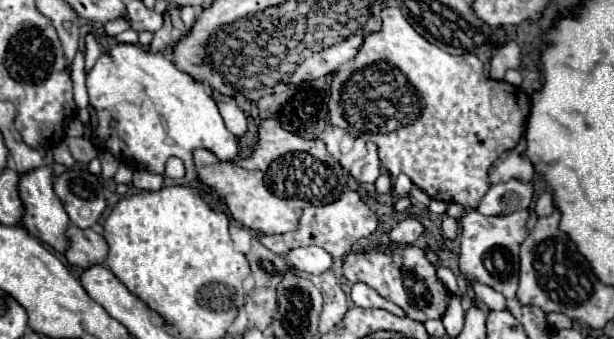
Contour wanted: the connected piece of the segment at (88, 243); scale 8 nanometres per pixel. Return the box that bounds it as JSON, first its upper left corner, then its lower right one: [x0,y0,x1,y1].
[66,228,108,268]

